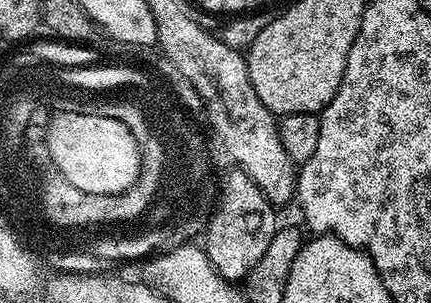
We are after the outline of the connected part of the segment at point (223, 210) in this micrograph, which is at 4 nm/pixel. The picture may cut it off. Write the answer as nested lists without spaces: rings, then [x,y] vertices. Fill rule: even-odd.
[[[229,169],[223,174],[223,189],[216,194],[215,206],[203,230],[203,250],[211,265],[228,281],[248,280],[249,274],[259,265],[267,245],[279,230],[278,212],[269,198],[240,169]]]

